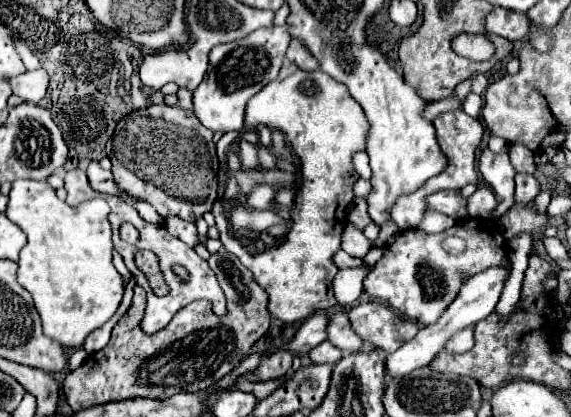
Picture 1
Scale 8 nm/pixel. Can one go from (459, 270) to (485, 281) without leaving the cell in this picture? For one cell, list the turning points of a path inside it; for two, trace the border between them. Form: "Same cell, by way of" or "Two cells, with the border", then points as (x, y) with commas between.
Two cells, with the border (422, 326), (426, 327), (433, 324), (440, 318), (444, 310), (454, 301), (460, 288), (468, 278), (483, 272), (486, 268), (506, 263), (508, 260)

